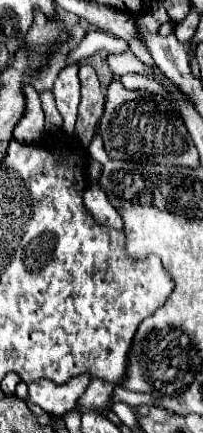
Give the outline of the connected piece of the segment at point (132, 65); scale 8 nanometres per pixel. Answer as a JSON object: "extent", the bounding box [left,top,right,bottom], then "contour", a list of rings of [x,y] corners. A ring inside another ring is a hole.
{"extent":[107,51,149,77],"contour":[[[125,51],[125,53],[119,53],[119,55],[109,55],[107,57],[107,63],[111,67],[111,71],[121,77],[121,75],[127,75],[127,73],[141,73],[141,75],[149,75],[147,67],[141,65],[141,61],[131,53],[131,51]]]}

